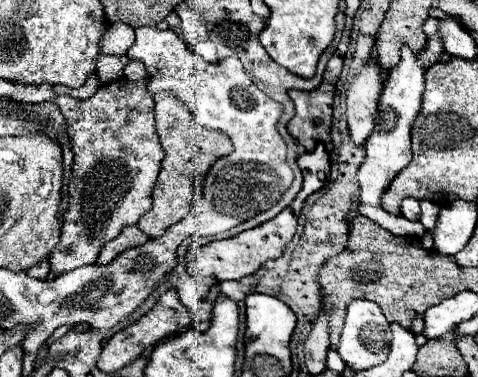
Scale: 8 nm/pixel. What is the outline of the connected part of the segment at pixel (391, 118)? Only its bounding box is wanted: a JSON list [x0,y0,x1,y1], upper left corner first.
[358,17,446,236]

